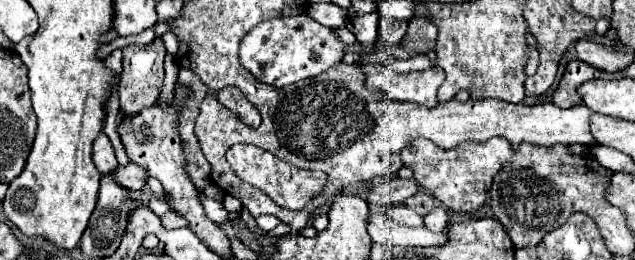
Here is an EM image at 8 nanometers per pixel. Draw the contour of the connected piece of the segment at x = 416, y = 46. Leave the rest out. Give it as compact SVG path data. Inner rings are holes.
M411 18L403 40L399 44L387 46L387 54L391 58L411 58L415 54L425 54L435 48L435 40L437 28L429 18Z

